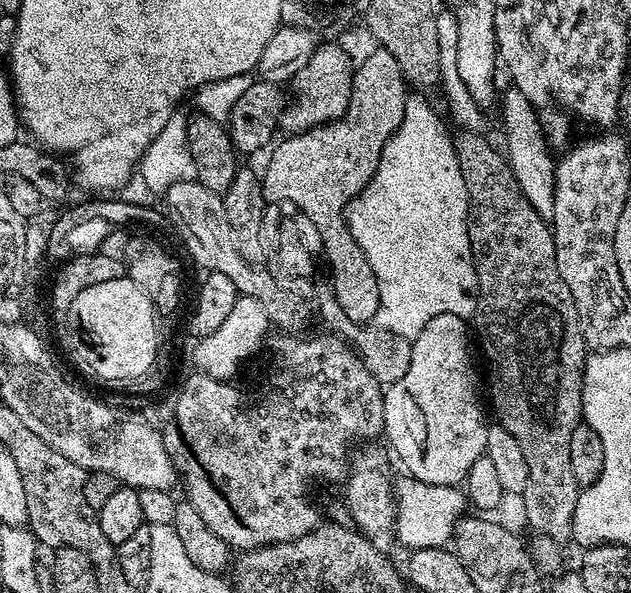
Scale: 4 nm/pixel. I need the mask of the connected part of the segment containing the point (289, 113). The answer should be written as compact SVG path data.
M326 42L314 46L313 54L309 60L301 65L297 74L291 80L293 87L293 100L284 104L281 112L280 130L290 131L293 137L312 132L312 127L321 127L324 123L329 125L336 124L337 120L345 118L351 110L351 104L354 102L355 95L349 92L349 63L345 63L345 55L337 51L337 47L329 47Z

